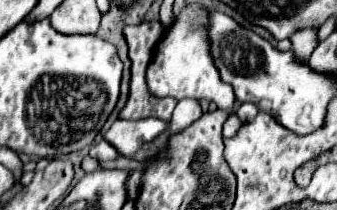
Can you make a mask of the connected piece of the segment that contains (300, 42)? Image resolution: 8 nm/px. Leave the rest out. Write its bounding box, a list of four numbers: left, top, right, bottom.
[289,27,319,63]

